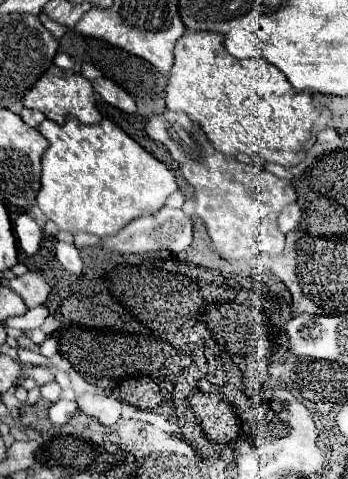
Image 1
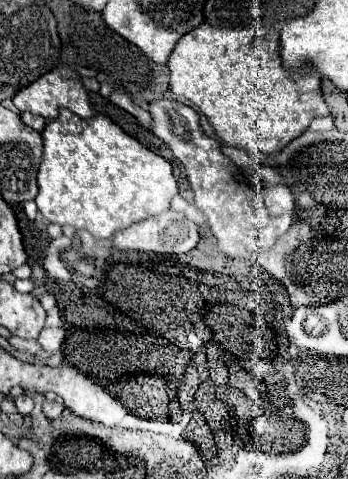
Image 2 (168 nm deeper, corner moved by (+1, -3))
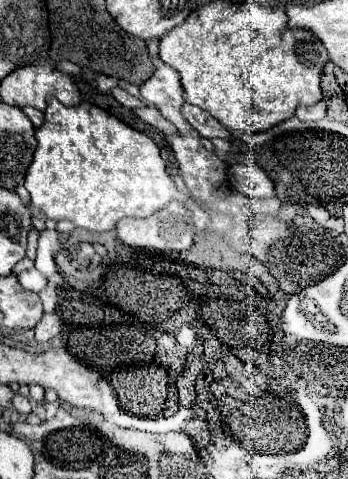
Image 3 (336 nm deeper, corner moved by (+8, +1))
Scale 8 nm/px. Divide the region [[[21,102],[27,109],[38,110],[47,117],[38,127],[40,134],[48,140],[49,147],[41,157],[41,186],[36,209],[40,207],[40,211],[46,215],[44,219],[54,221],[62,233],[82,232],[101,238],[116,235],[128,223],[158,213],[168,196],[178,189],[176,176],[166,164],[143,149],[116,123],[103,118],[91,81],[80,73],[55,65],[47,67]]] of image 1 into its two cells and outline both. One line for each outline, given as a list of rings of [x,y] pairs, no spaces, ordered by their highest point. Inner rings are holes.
[[[55,65],[47,67],[32,89],[25,93],[21,102],[27,109],[40,111],[57,125],[66,122],[68,116],[76,117],[80,123],[86,125],[97,125],[103,118],[97,106],[98,96],[93,91],[91,81],[74,70],[58,68]]]
[[[68,116],[66,122],[57,125],[47,118],[40,123],[38,131],[48,140],[49,147],[41,157],[41,186],[36,209],[40,207],[46,215],[44,219],[54,221],[62,233],[82,232],[101,238],[116,235],[128,223],[158,213],[168,196],[178,189],[176,176],[167,165],[143,149],[110,119],[102,118],[97,125],[86,125],[76,117]]]

